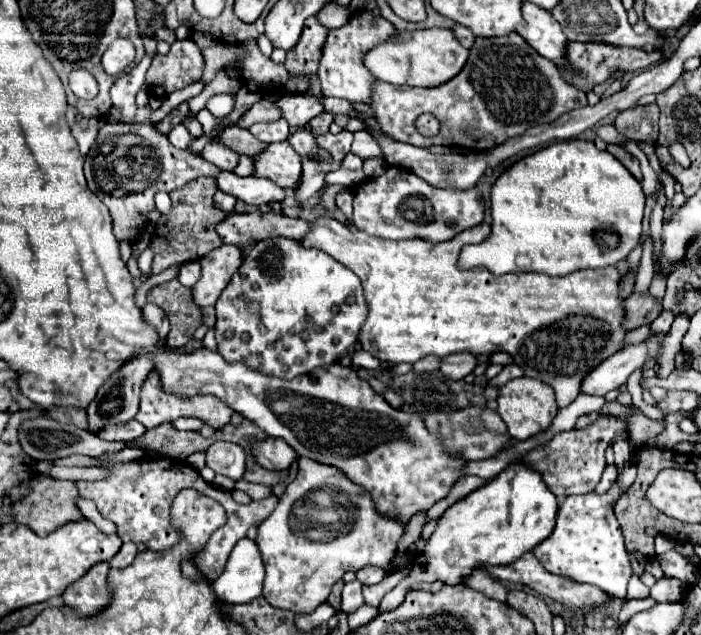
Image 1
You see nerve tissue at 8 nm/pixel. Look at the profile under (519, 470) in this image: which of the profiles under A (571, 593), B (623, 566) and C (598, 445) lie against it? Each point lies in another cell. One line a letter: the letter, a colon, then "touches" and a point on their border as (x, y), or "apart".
A: touches (509, 563)
B: touches (552, 530)
C: touches (542, 477)

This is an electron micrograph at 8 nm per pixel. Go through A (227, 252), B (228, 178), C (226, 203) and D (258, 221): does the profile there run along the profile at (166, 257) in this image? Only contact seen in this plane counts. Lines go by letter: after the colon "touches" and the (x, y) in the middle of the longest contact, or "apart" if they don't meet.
A: touches (210, 251)
B: touches (215, 183)
C: touches (216, 206)
D: touches (217, 231)

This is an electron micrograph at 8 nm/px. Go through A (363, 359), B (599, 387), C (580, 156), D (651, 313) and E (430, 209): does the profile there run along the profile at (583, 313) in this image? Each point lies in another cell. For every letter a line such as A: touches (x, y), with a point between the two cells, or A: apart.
A: touches (372, 354)
B: touches (599, 365)
C: touches (517, 272)
D: touches (625, 316)
E: touches (420, 238)

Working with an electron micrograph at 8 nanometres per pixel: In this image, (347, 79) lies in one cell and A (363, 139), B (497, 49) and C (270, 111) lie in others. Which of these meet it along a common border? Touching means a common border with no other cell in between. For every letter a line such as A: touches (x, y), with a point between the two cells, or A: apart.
A: apart
B: touches (370, 91)
C: apart

